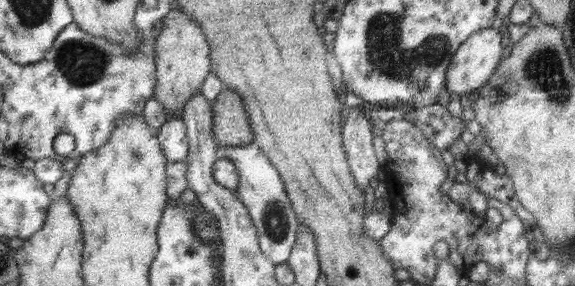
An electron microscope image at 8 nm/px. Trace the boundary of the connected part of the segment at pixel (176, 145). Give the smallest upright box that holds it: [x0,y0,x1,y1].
[158,117,190,162]

